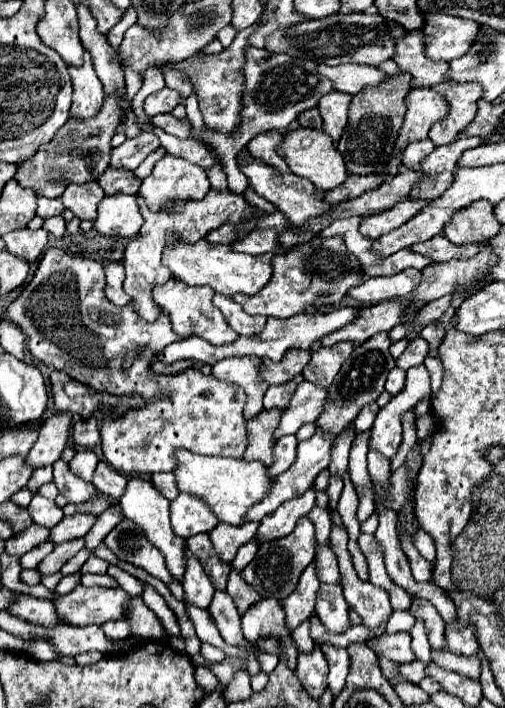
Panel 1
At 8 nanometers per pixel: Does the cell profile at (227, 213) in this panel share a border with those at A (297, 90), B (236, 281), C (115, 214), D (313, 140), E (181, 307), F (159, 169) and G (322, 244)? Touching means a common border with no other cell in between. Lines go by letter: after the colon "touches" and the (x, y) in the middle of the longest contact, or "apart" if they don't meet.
A: touches (235, 193)
B: touches (176, 241)
C: touches (141, 215)
D: apart
E: touches (151, 295)
F: touches (148, 206)
G: apart

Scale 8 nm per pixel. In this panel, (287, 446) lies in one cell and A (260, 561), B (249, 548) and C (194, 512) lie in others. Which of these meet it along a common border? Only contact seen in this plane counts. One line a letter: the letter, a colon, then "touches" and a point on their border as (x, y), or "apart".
A: apart
B: apart
C: apart

